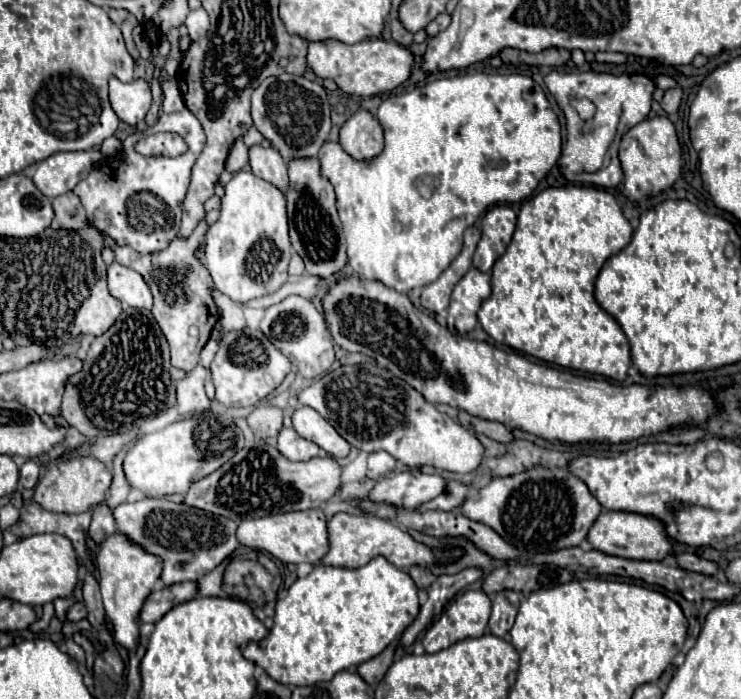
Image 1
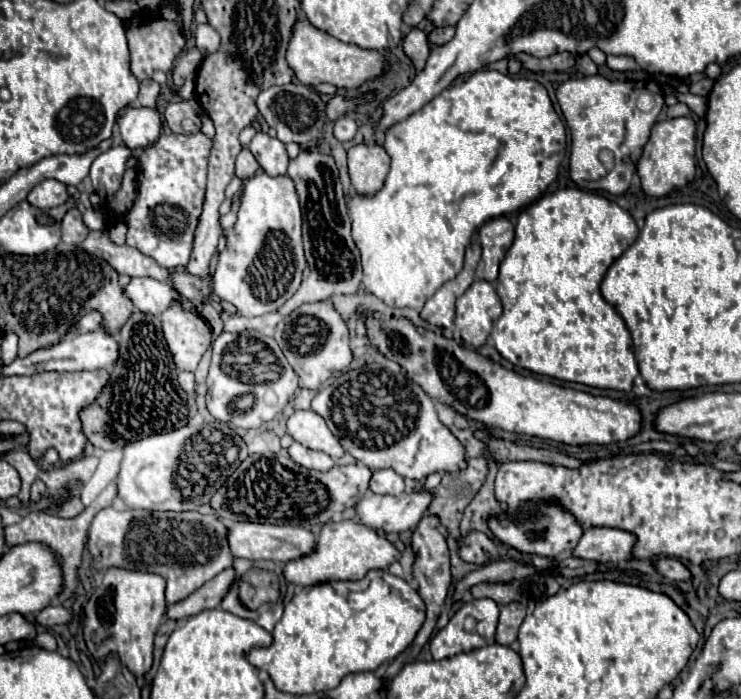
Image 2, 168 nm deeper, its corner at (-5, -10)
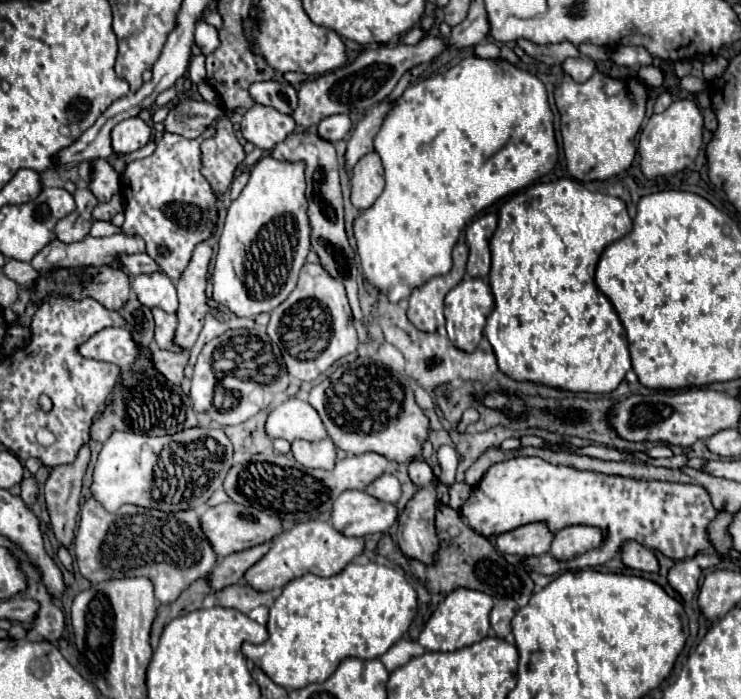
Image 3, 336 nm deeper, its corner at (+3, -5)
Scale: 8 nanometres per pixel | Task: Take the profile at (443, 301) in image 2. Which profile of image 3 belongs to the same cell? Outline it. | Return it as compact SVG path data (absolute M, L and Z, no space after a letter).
M460 239L454 247L454 265L450 273L440 275L424 283L420 289L414 289L410 295L410 307L408 307L408 319L414 323L420 331L436 331L438 319L436 311L444 307L444 297L450 289L454 289L464 273L466 273L466 259L468 259L468 245L464 239Z

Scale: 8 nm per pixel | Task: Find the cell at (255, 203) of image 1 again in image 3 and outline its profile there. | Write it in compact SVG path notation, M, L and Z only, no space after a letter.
M264 155L252 169L246 187L240 197L230 205L224 231L220 235L220 249L214 267L214 291L212 299L226 305L238 317L256 317L258 313L272 311L278 307L296 287L298 271L310 253L310 227L306 217L306 197L304 197L304 163L276 161Z

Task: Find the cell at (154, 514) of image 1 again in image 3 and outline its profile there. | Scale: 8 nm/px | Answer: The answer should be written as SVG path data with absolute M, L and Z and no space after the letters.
M92 497L82 507L82 525L78 525L74 537L74 551L80 573L90 583L142 575L154 583L154 595L160 603L172 603L190 583L212 571L218 561L196 511L166 513L138 505L122 505L116 513L108 513Z

